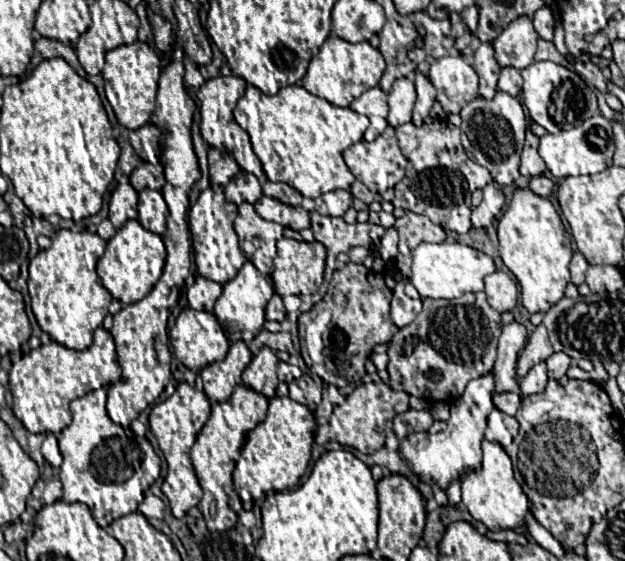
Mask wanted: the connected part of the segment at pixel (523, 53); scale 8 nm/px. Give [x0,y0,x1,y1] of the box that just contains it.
[492,16,538,68]

